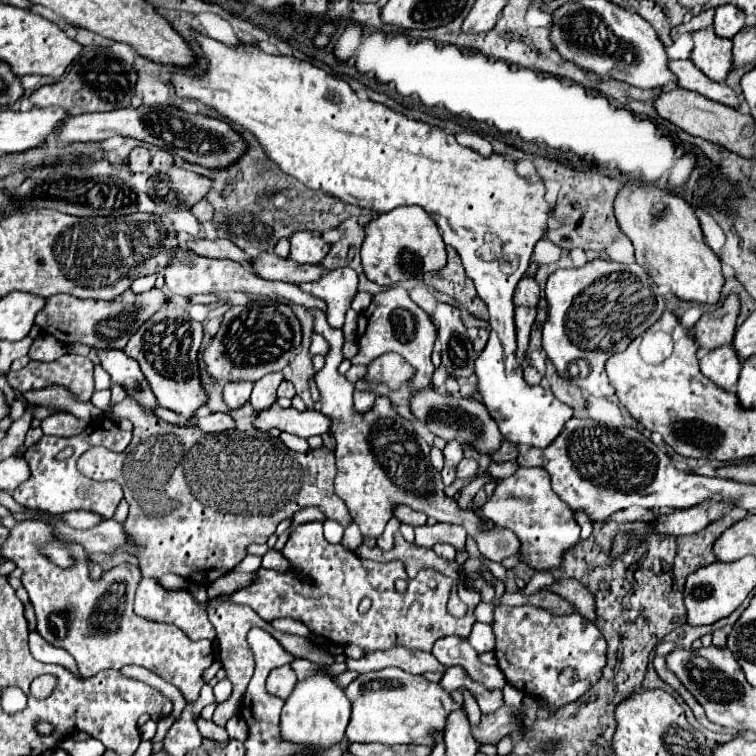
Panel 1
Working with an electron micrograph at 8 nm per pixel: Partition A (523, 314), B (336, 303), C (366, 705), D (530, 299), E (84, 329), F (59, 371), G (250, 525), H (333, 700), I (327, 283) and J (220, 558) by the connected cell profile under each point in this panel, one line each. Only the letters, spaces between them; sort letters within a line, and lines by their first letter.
A
B I
C
D
E
F
G J
H

